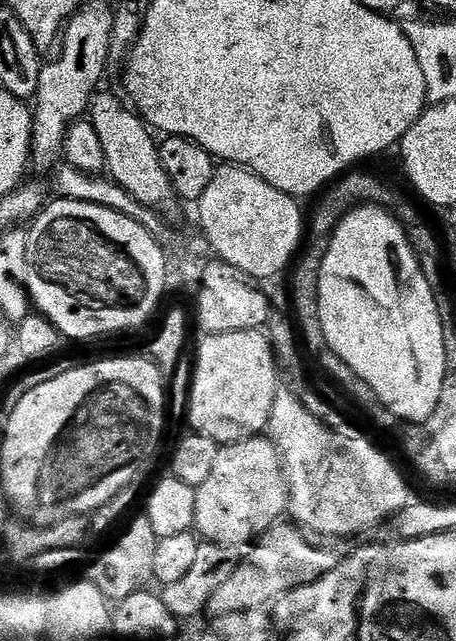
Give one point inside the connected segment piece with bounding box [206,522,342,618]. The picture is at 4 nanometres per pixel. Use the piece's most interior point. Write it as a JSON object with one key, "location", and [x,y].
{"location":[282,559]}

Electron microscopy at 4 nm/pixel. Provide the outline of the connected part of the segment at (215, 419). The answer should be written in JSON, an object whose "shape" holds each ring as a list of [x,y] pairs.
{"shape":[[[260,330],[205,335],[203,339],[196,352],[192,401],[188,404],[191,431],[221,446],[261,435],[267,429],[272,403],[278,391],[278,361],[271,340]]]}

